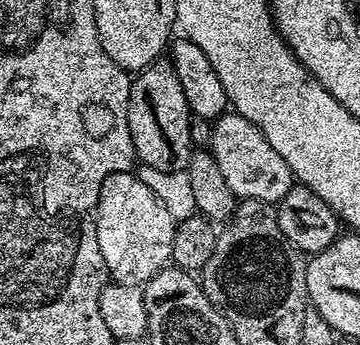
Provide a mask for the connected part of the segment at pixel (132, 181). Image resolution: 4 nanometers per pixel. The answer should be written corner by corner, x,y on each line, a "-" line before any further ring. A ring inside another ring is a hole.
115,172
105,178
96,207
96,233
98,250
102,250
108,275
115,283
128,288
142,286
154,274
169,267
176,225
166,206
136,174

